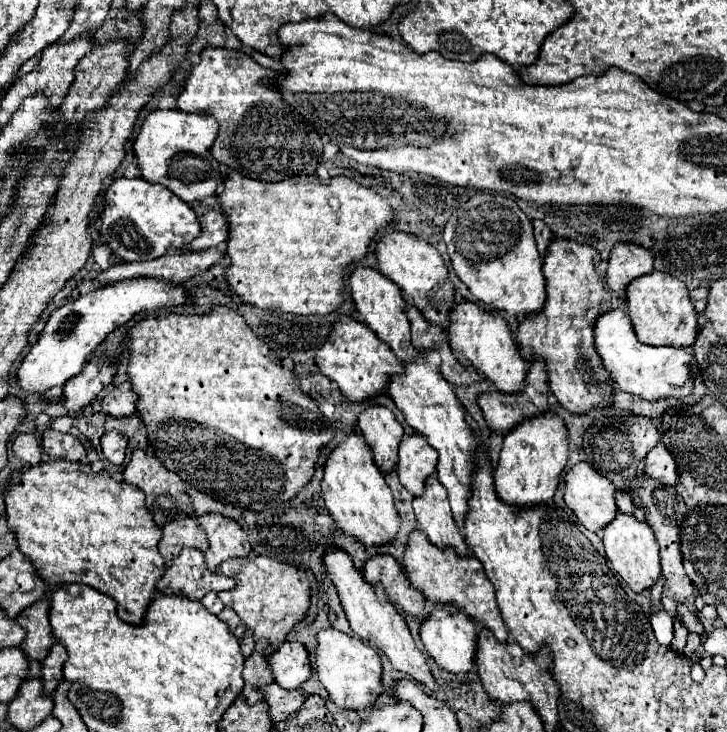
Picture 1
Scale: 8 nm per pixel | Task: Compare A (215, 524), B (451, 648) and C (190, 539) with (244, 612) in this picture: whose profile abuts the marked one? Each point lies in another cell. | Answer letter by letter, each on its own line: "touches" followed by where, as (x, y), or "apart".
A: touches (233, 558)
B: apart
C: apart

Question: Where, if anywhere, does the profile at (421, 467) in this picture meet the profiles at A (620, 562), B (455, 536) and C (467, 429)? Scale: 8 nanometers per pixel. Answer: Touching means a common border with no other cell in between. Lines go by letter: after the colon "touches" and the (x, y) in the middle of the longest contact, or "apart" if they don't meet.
A: apart
B: touches (425, 484)
C: touches (431, 447)

